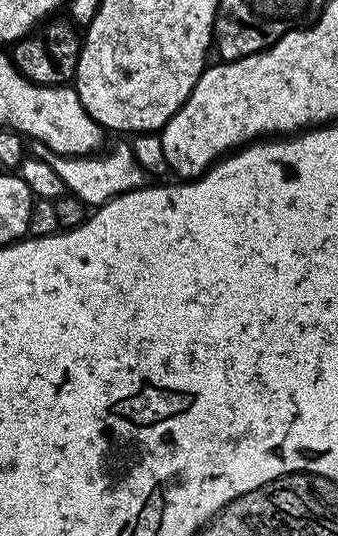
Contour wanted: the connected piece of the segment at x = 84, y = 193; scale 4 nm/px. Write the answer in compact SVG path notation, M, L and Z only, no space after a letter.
M127 141L120 142L116 147L105 149L95 156L86 158L67 158L61 154L55 154L46 144L32 142L30 146L31 157L50 164L58 176L62 176L62 184L65 191L73 198L79 198L85 206L95 208L105 206L112 198L125 194L131 190L138 190L146 182L146 171L138 164L138 160L132 152L132 147Z

